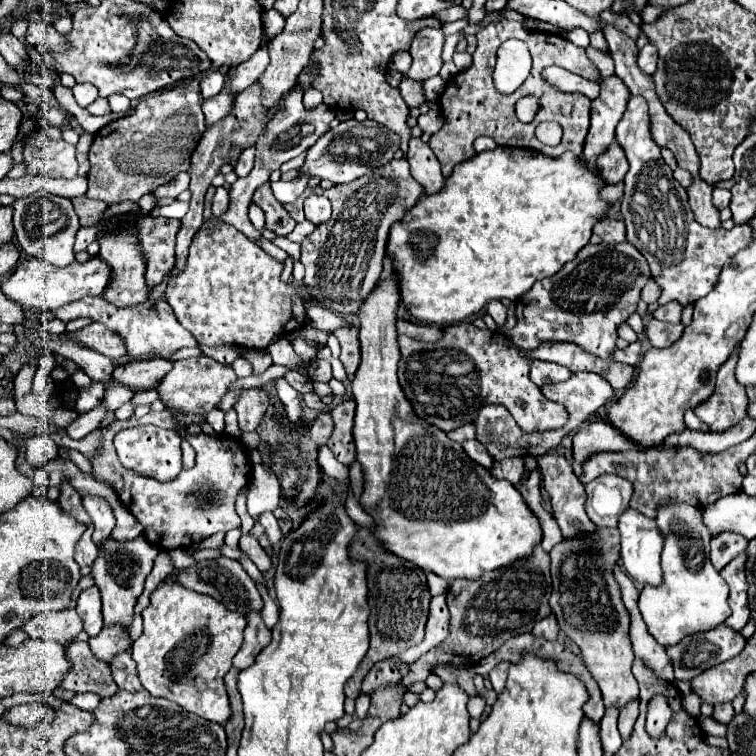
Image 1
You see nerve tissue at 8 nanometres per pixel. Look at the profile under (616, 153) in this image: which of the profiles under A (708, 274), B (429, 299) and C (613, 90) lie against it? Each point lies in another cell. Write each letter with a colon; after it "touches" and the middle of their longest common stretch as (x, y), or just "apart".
A: touches (625, 156)
B: touches (598, 175)
C: touches (604, 152)

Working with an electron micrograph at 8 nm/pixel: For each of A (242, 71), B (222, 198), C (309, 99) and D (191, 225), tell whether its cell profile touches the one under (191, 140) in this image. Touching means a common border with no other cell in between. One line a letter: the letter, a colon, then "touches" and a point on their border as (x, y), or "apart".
A: apart
B: apart
C: apart
D: touches (195, 147)

